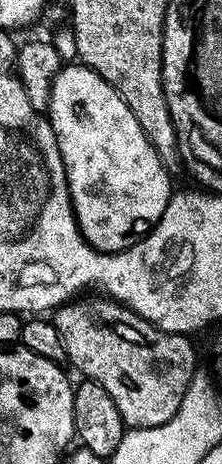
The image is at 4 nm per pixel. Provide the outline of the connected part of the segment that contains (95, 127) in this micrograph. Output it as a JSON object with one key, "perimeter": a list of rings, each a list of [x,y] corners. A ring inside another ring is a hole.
{"perimeter":[[[73,62],[65,63],[56,76],[46,115],[62,154],[76,225],[84,230],[87,229],[87,224],[105,224],[108,228],[115,224],[120,228],[127,224],[137,224],[140,228],[151,230],[162,218],[168,200],[172,197],[174,185],[168,181],[169,169],[164,167],[158,154],[150,146],[146,134],[142,134],[138,118],[130,114],[130,106],[126,106],[126,102],[122,102],[122,98],[118,98],[111,86],[98,74],[94,74],[94,70],[90,70],[85,64]]]}

